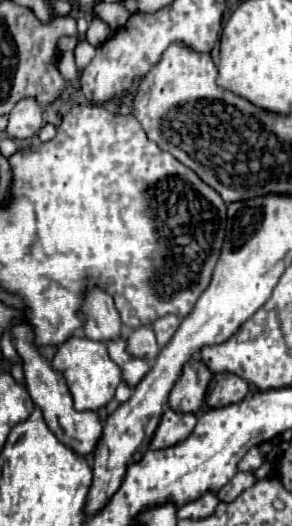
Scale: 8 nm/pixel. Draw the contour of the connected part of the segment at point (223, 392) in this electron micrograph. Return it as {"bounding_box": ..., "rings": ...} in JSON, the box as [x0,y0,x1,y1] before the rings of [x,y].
{"bounding_box":[207,374,249,408],"rings":[[[221,374],[215,378],[213,388],[207,394],[207,406],[211,408],[223,408],[229,404],[241,402],[249,392],[249,384],[235,376],[235,374]]]}

